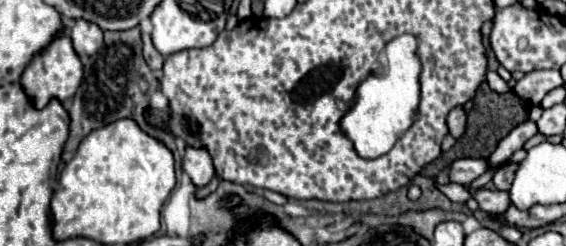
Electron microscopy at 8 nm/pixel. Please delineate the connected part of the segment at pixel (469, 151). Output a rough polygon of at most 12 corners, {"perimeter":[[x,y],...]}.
{"perimeter":[[484,81],[454,157],[486,159],[520,123],[528,101]]}

